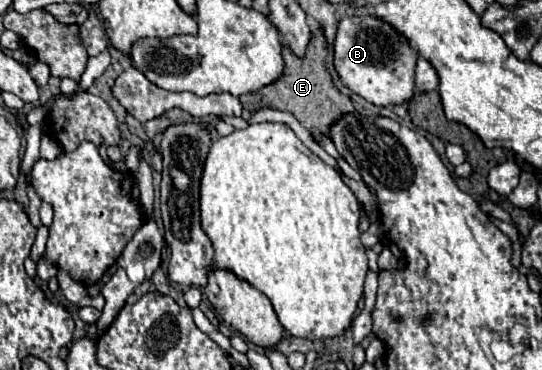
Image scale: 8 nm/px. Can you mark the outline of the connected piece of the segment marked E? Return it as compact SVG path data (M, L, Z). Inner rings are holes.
M317 28L311 34L305 56L301 56L301 58L295 56L287 46L283 46L285 70L283 70L281 78L277 78L277 82L271 82L269 86L263 86L261 90L255 90L253 94L241 94L239 100L241 100L243 108L255 110L255 108L261 108L261 106L269 106L269 108L277 108L277 110L291 110L297 116L297 120L313 132L313 136L327 134L329 126L335 120L339 120L341 114L353 110L353 104L351 104L349 96L341 94L335 88L335 84L331 80L331 74L327 72L325 58L327 58L327 42L325 42L325 36L323 36L321 28Z

